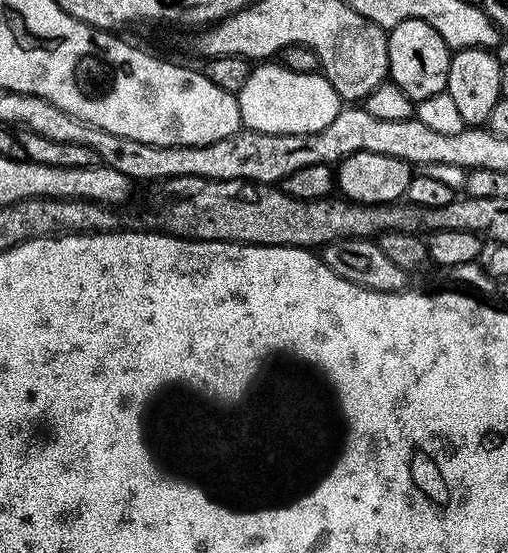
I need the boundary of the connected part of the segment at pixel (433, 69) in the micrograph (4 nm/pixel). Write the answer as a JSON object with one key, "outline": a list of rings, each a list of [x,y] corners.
{"outline":[[[407,19],[395,24],[388,31],[387,56],[389,57],[389,78],[413,103],[427,100],[427,96],[439,96],[446,93],[447,72],[451,68],[453,54],[448,44],[435,28],[427,24],[426,20]]]}

